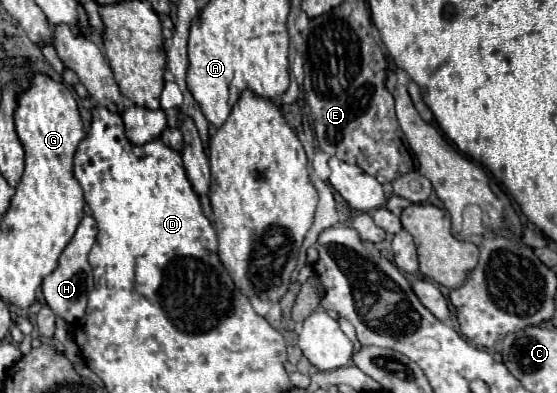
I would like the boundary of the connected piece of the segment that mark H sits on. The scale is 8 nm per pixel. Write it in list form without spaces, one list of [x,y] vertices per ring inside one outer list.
[[[85,215],[81,219],[71,243],[61,253],[57,269],[43,279],[43,295],[45,295],[47,305],[51,307],[51,311],[57,317],[65,319],[67,323],[75,323],[77,319],[81,319],[85,315],[87,297],[93,291],[93,271],[91,271],[91,265],[87,263],[87,255],[95,243],[95,237],[97,237],[97,223],[91,215]]]

